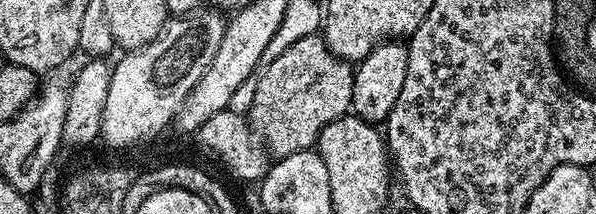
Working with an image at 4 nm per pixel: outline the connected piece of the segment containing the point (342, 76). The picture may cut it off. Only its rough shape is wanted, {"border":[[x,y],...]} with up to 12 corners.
{"border":[[320,35],[256,77],[250,127],[309,150],[353,102],[353,72]]}

